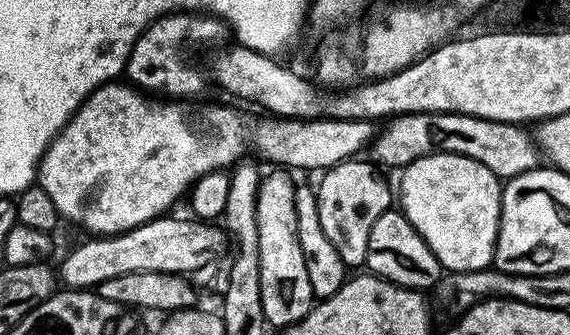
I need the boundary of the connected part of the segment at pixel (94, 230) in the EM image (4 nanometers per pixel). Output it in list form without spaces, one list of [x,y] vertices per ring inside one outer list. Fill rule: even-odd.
[[[128,82],[103,84],[77,107],[77,113],[62,126],[60,134],[49,143],[48,150],[43,154],[41,163],[37,166],[36,183],[43,190],[47,190],[47,195],[51,197],[51,202],[55,202],[55,210],[62,221],[70,220],[71,223],[86,228],[89,234],[96,234],[98,237],[118,236],[120,232],[130,232],[133,228],[137,228],[149,220],[156,220],[157,217],[166,215],[172,209],[169,207],[181,195],[184,197],[197,180],[212,172],[232,169],[244,157],[241,155],[249,148],[249,124],[245,121],[243,113],[236,112],[235,109],[228,108],[225,104],[197,103],[201,102],[186,102],[184,100],[166,102],[164,99],[154,98],[152,95],[142,92],[140,88],[134,88]]]

